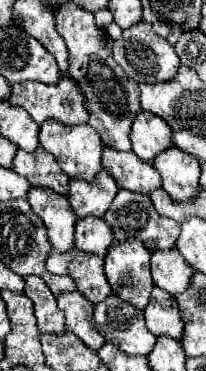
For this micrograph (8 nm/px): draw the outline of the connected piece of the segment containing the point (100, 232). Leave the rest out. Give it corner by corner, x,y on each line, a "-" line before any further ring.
80,218
76,222
76,248
88,254
106,258
114,242
110,226
102,218

